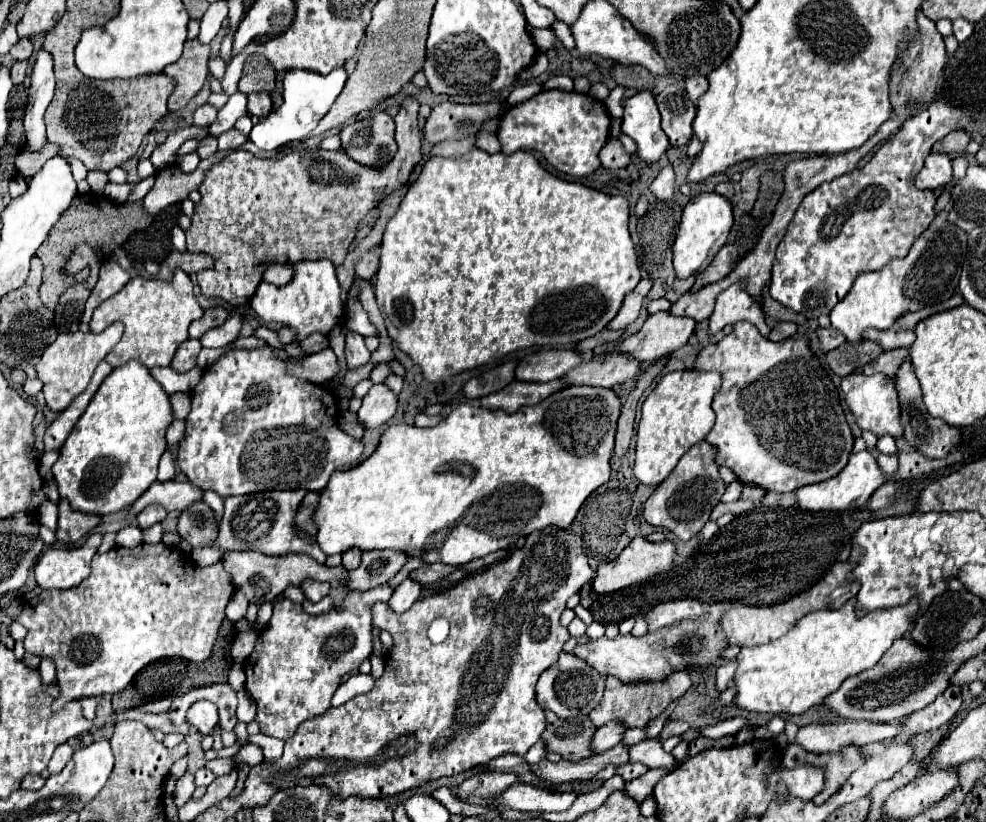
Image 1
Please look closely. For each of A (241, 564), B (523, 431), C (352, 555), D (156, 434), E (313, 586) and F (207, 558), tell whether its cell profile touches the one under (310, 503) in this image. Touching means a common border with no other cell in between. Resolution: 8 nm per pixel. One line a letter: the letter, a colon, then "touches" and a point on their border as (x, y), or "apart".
A: apart
B: touches (315, 512)
C: apart
D: apart
E: apart
F: touches (295, 522)

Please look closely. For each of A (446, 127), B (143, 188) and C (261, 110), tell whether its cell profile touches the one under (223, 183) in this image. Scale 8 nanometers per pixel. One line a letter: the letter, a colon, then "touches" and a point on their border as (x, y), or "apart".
A: touches (422, 133)
B: apart
C: apart

